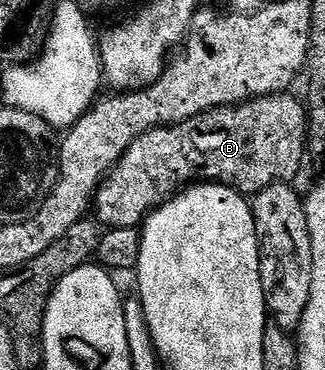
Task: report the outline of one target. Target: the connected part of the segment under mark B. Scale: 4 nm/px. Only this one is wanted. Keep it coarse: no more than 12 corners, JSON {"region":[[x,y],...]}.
{"region":[[287,92],[126,147],[101,226],[140,229],[182,187],[255,195],[300,173],[308,111]]}

